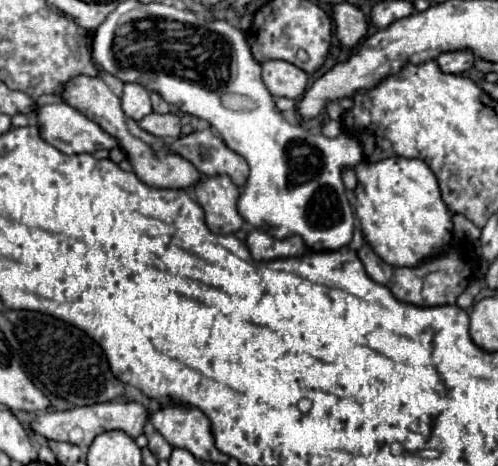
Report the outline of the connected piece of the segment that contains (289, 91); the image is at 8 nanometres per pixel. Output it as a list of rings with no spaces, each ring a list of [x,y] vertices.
[[[269,60],[269,62],[263,64],[263,82],[265,82],[267,90],[269,90],[275,98],[285,96],[285,98],[297,100],[297,98],[305,92],[305,88],[307,88],[307,78],[309,78],[309,76],[307,76],[303,70],[295,68],[293,64],[289,64],[289,62],[285,62],[285,60]]]

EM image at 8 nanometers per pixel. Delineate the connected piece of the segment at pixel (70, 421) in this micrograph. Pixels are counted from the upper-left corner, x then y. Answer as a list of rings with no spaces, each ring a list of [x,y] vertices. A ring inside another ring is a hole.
[[[111,400],[101,402],[101,404],[93,404],[89,406],[77,406],[71,410],[51,410],[45,414],[39,414],[33,418],[33,422],[29,424],[29,428],[47,438],[47,440],[55,440],[55,442],[71,442],[77,444],[81,448],[89,448],[93,438],[99,436],[105,430],[123,430],[127,432],[131,438],[137,438],[143,432],[143,426],[147,422],[147,408],[139,402],[119,402],[119,400]]]

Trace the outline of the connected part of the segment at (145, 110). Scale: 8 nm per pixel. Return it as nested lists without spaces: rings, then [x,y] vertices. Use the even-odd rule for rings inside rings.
[[[125,84],[123,88],[123,96],[121,96],[121,106],[123,112],[133,118],[133,120],[141,120],[143,116],[151,114],[151,100],[149,100],[149,92],[147,88],[143,88],[141,84]]]

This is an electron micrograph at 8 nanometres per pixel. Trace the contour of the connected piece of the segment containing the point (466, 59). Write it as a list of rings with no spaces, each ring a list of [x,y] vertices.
[[[459,50],[459,52],[445,52],[437,58],[439,68],[445,74],[463,74],[475,64],[475,56],[469,50]]]

